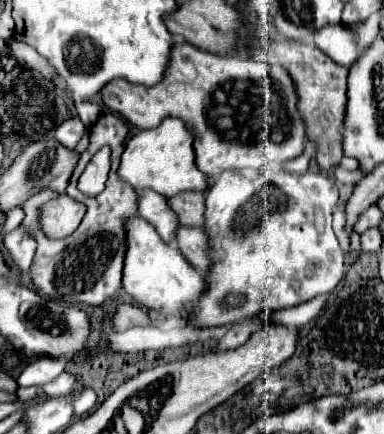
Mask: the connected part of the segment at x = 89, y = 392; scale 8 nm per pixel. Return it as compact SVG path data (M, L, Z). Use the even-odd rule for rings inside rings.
M79 389L79 395L73 395L73 411L75 411L75 417L81 417L89 409L93 409L95 401L97 401L97 395L95 395L93 389Z

